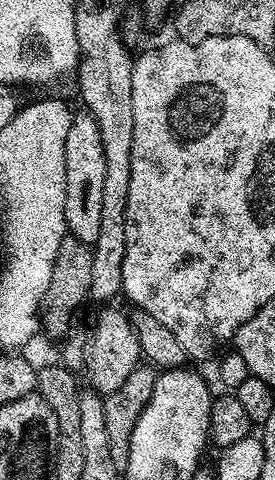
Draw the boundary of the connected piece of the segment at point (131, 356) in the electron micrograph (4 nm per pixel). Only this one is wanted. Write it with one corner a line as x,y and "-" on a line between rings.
103,308
99,315
95,318
95,323
92,324
91,343
87,346
87,338
83,334
72,333
69,342
73,345
68,348
68,358
65,359
66,365
71,368
75,366
83,366
87,362
87,378
92,382
94,389
100,395
106,396
117,392
117,388
121,388
121,384
125,384
125,380
129,380
129,372
133,372
141,364
141,351
139,341
137,340
137,332
133,328
130,317
125,313
122,314
119,310
107,310
111,308

